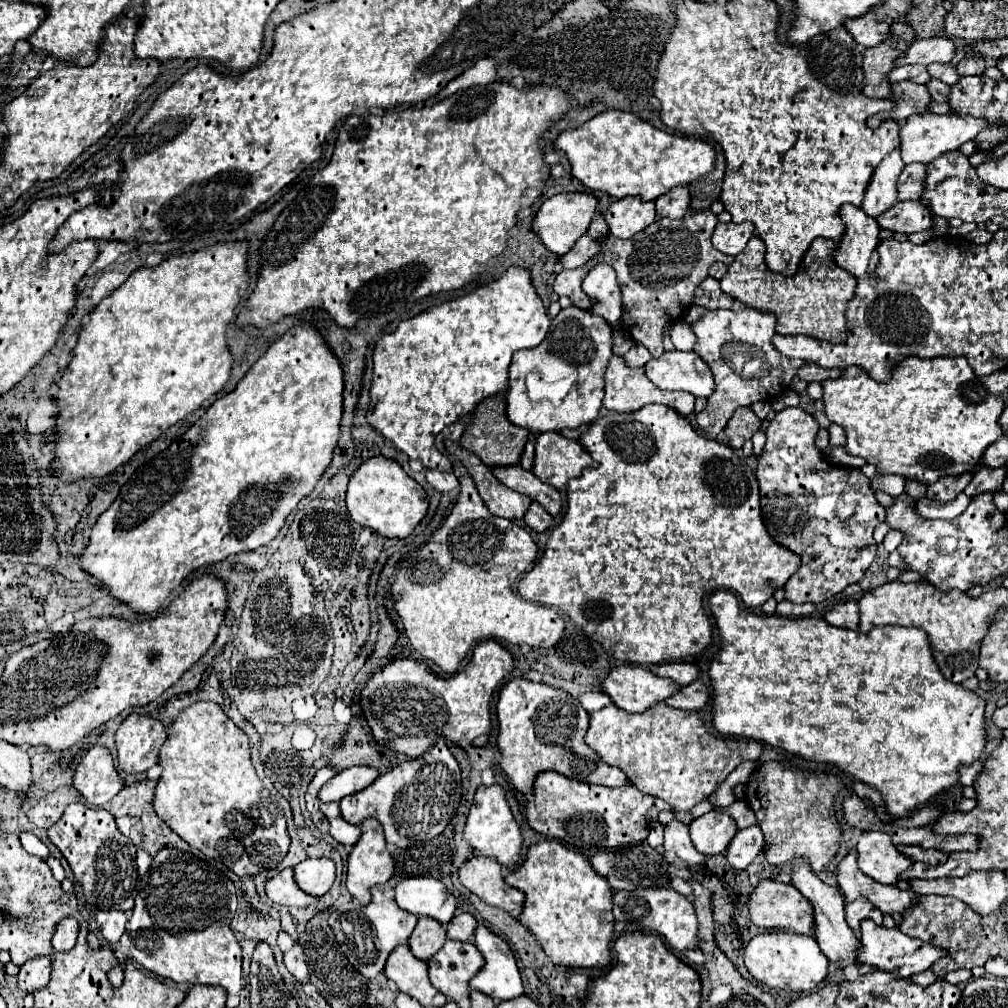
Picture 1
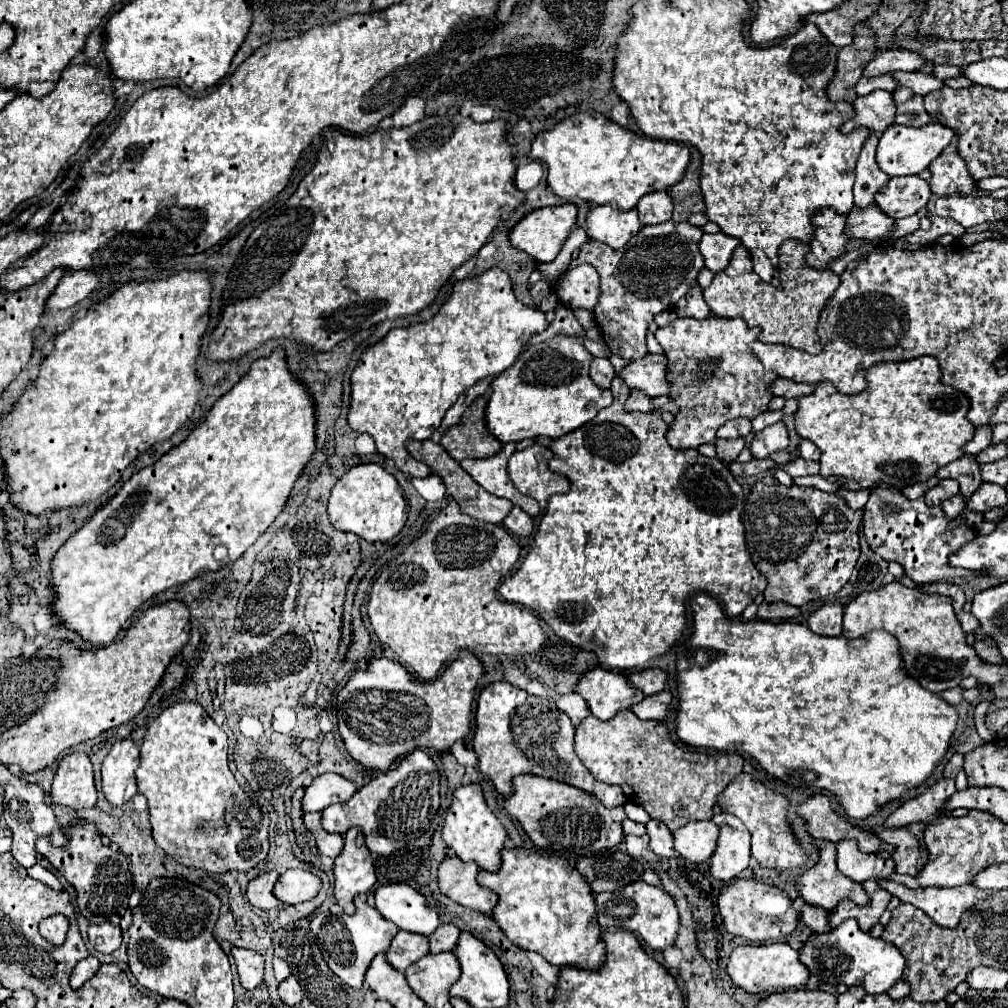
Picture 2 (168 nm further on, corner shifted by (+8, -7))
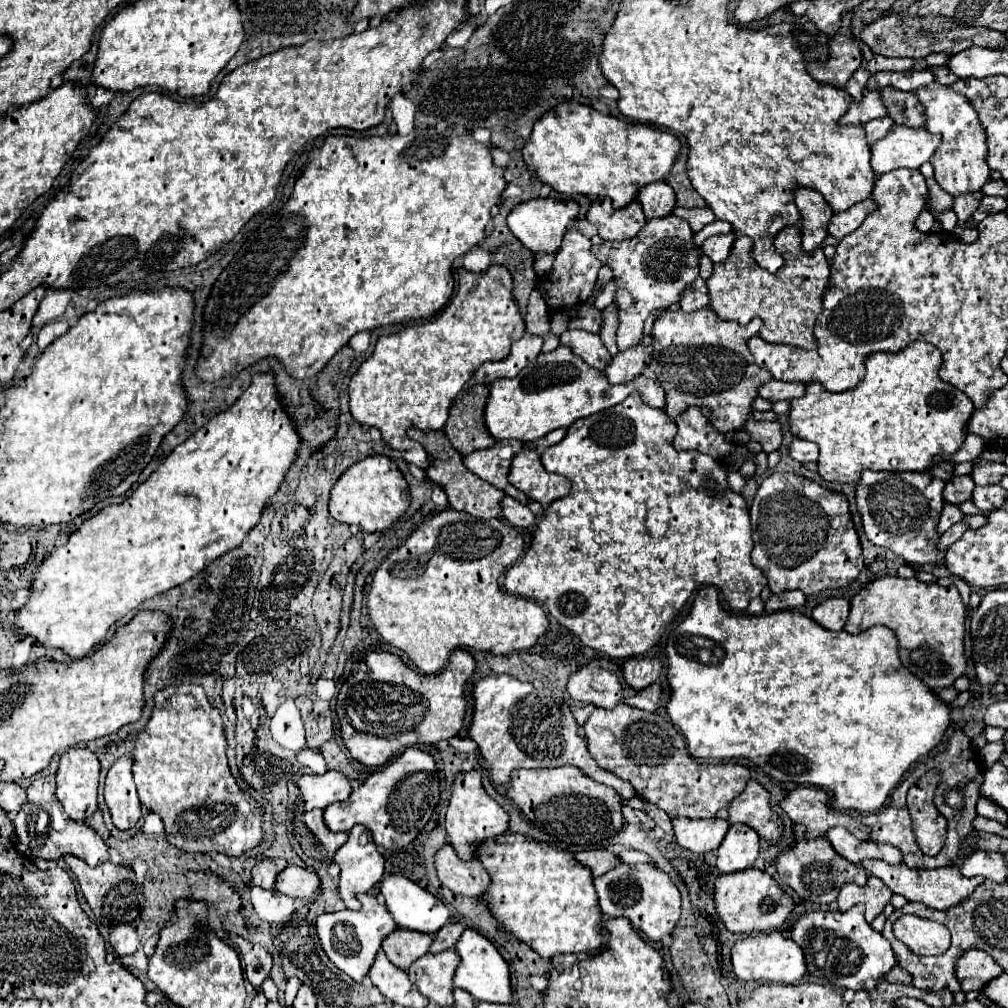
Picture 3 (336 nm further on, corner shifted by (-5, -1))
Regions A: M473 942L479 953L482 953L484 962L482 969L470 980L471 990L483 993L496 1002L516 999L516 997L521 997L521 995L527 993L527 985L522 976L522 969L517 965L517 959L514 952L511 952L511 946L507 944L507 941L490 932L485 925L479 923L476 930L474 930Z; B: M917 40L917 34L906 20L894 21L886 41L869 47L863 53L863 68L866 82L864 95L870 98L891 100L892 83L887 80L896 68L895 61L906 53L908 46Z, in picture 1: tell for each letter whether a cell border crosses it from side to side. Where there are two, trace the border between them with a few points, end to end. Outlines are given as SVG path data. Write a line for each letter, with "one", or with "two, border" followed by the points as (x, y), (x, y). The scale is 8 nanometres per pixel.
A: one
B: one

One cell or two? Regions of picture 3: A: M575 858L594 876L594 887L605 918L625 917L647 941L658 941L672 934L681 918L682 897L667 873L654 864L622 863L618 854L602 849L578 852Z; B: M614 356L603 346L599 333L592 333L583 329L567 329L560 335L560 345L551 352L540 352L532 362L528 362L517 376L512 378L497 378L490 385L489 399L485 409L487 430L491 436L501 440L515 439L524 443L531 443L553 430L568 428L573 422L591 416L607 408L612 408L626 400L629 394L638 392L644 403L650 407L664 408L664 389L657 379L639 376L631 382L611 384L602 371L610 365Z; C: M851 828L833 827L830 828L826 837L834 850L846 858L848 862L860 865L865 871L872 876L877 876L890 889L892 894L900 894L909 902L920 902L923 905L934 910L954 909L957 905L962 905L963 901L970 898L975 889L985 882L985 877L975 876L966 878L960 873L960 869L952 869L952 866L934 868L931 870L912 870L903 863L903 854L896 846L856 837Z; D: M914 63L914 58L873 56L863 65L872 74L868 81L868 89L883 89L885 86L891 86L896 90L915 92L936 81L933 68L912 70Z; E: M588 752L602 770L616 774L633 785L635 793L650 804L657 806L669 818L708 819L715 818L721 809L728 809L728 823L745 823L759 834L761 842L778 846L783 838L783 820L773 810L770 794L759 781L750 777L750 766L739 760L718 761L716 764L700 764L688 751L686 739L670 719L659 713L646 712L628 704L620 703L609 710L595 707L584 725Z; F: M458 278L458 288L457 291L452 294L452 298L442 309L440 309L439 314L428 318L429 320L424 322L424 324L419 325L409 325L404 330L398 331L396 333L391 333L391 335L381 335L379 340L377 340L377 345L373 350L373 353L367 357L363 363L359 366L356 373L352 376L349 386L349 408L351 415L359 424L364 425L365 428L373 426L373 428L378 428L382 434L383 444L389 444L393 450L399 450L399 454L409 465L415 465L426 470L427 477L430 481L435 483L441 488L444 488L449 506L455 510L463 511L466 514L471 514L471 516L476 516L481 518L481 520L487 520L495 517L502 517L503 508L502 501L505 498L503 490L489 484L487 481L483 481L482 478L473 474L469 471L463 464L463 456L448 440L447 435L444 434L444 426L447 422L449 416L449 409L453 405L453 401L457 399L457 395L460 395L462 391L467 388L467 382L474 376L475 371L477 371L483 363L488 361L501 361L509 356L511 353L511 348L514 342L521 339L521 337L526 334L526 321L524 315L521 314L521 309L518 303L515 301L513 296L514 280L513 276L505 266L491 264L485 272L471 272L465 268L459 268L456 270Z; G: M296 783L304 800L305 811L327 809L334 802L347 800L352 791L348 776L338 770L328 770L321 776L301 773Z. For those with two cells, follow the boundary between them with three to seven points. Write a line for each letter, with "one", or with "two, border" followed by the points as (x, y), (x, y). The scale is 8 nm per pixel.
A: two, border (621, 863), (609, 869), (601, 876), (594, 877)
B: two, border (560, 345), (567, 344), (586, 363), (601, 371)
C: two, border (902, 863), (891, 864), (883, 859), (867, 858), (860, 864)
D: two, border (911, 69), (881, 70), (872, 74)
E: two, border (751, 778), (728, 804), (728, 808)
F: two, border (443, 429), (424, 430), (411, 427), (406, 431), (426, 451), (429, 459), (426, 470)
G: one

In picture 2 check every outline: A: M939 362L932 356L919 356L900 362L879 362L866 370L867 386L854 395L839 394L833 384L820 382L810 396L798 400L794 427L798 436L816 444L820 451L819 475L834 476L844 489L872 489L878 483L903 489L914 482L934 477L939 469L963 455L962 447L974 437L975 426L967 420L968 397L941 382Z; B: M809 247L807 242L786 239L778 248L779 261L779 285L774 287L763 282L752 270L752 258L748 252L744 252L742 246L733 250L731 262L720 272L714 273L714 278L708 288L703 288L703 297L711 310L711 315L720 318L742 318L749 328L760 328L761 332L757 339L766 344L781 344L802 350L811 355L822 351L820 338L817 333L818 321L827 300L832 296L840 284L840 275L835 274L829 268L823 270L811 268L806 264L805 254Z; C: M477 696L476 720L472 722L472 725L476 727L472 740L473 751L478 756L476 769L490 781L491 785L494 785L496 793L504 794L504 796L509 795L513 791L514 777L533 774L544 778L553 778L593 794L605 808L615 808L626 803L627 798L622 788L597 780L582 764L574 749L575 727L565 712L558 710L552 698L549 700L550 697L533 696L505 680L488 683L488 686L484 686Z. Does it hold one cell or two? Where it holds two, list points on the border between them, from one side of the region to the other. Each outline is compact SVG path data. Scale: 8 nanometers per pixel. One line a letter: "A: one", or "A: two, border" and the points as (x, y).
A: one
B: one
C: one

